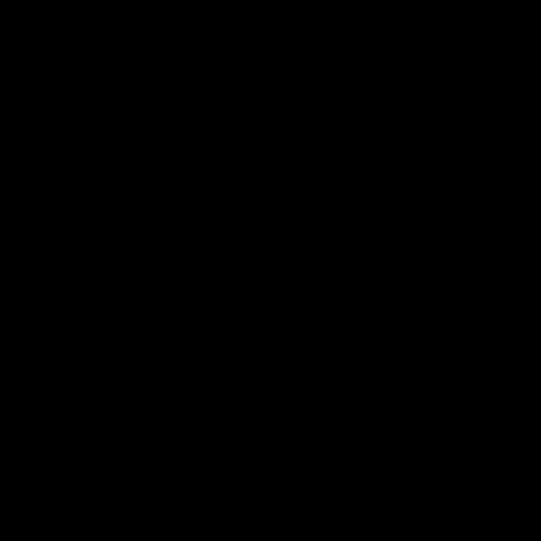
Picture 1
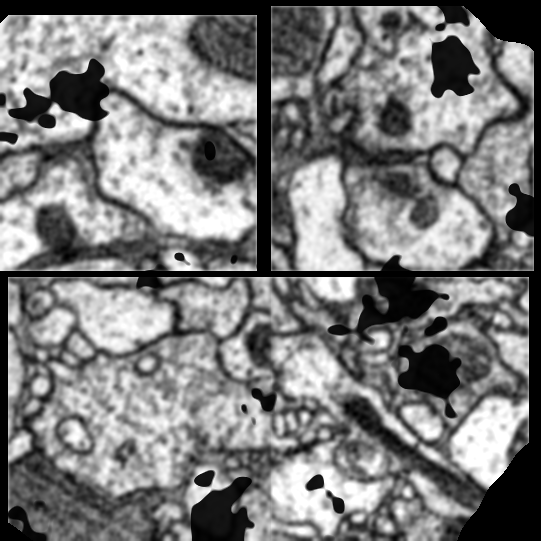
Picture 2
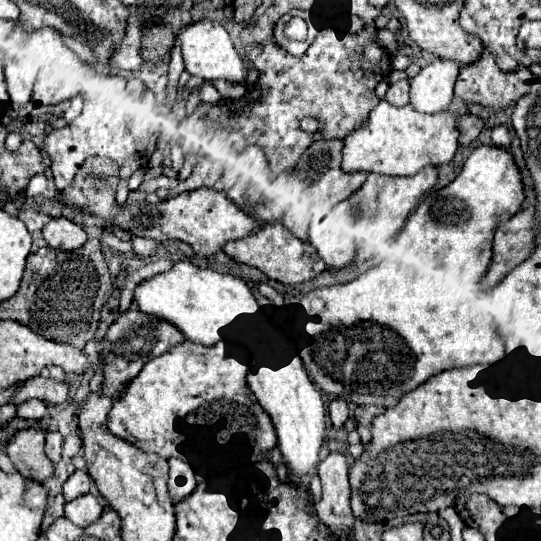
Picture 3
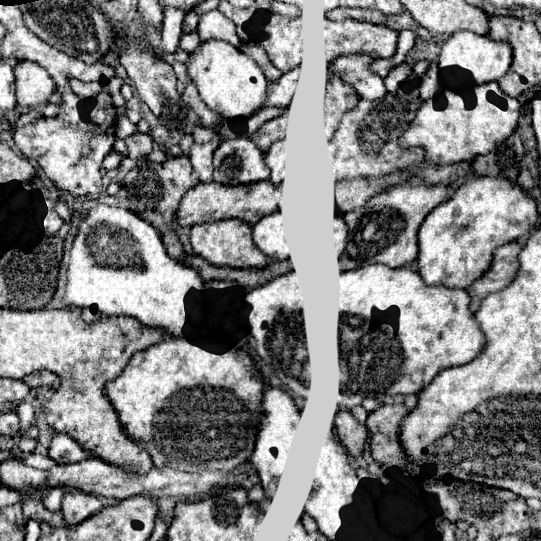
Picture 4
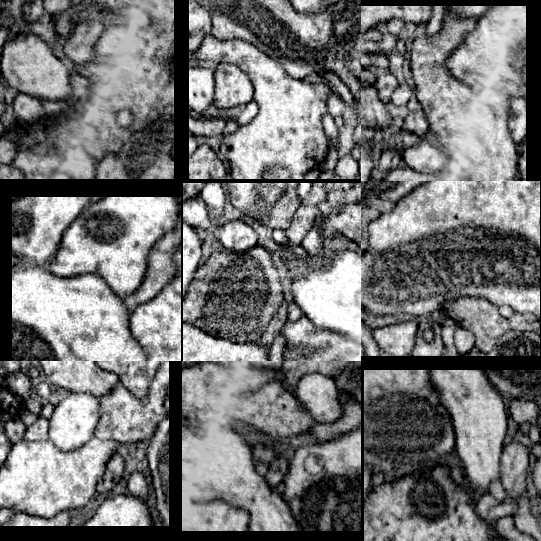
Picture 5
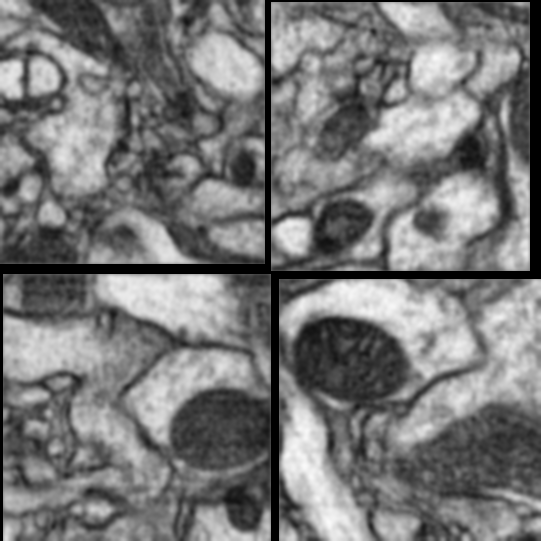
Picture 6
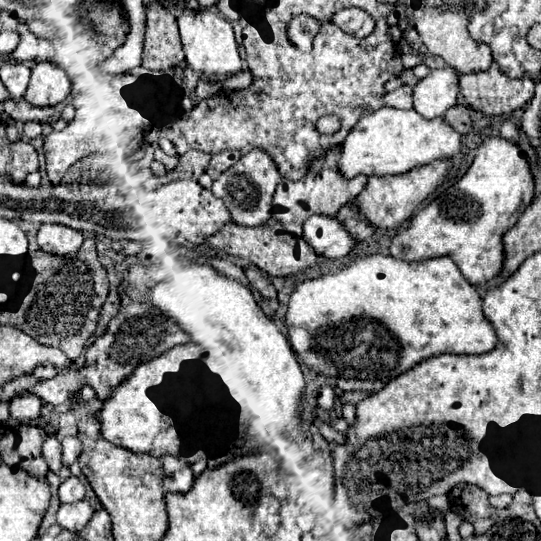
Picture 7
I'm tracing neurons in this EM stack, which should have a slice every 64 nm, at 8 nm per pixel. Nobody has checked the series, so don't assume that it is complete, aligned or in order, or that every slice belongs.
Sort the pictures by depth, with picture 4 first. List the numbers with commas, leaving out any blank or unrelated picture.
4, 6, 5, 3, 7, 2

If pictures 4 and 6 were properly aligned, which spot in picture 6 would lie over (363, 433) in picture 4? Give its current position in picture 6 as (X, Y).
(357, 440)

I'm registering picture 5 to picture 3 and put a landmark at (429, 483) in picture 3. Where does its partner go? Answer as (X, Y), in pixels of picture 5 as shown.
(423, 285)

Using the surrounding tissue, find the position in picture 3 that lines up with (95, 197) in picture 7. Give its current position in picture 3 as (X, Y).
(99, 196)

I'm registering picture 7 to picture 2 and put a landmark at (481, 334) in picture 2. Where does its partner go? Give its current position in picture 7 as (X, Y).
(54, 346)

